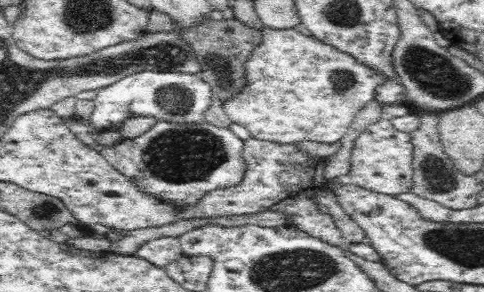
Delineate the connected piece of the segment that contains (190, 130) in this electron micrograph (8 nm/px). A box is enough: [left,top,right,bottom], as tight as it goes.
[64,119,245,204]

